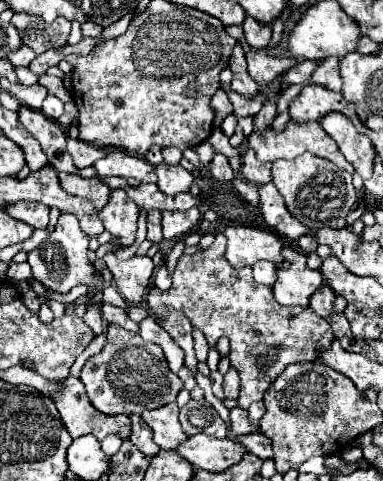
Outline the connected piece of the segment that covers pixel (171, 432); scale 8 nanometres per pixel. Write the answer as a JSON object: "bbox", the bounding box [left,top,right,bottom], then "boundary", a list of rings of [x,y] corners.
{"bbox":[142,402,188,450],"boundary":[[[170,402],[168,406],[160,406],[160,410],[144,410],[142,420],[152,428],[154,442],[164,450],[174,450],[180,442],[188,438],[178,422],[176,402]]]}

